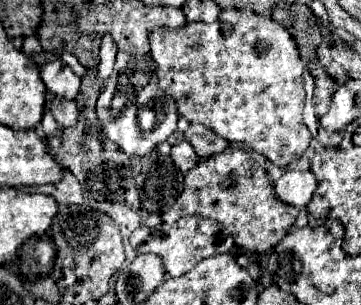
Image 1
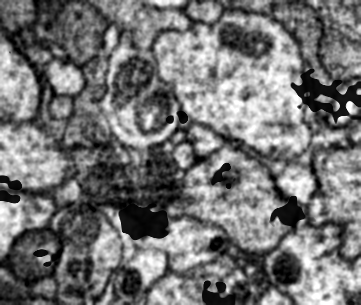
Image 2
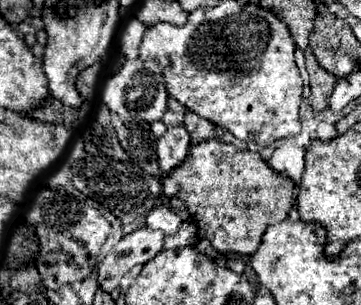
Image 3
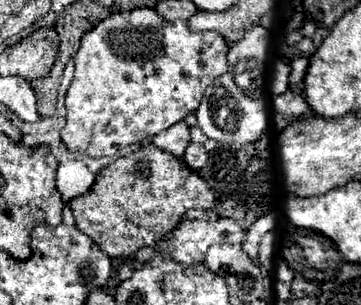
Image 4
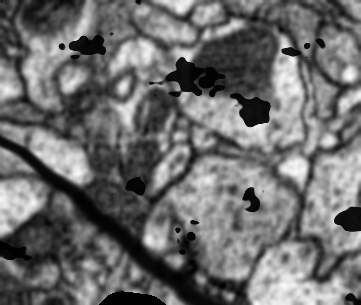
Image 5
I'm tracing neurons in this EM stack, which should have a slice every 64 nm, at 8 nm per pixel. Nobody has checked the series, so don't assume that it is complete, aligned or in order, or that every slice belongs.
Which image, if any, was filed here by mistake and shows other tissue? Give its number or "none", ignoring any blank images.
none

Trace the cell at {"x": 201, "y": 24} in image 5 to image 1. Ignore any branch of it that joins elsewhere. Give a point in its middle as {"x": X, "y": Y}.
{"x": 196, "y": 10}

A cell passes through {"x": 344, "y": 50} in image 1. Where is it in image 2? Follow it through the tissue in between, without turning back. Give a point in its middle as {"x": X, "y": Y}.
{"x": 343, "y": 59}

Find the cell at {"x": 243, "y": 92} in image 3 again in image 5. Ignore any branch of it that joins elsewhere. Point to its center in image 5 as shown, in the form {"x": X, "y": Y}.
{"x": 244, "y": 79}

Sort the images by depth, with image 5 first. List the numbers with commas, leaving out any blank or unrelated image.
5, 3, 4, 2, 1

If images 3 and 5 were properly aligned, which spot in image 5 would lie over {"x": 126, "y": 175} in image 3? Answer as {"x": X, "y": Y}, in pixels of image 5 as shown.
{"x": 118, "y": 197}

